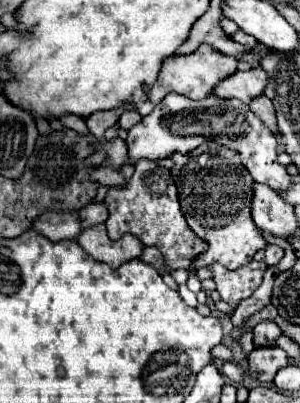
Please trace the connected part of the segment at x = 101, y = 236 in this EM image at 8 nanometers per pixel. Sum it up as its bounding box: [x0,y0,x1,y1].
[78,226,144,268]

